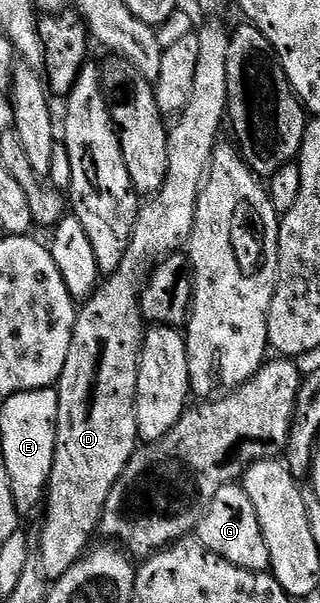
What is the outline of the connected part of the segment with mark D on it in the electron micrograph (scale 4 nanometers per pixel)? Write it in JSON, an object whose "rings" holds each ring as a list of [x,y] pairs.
{"rings":[[[210,19],[201,30],[197,32],[198,37],[198,60],[197,69],[194,70],[194,87],[190,91],[190,99],[186,103],[186,107],[175,118],[176,126],[171,126],[168,135],[168,174],[162,183],[162,187],[151,199],[145,200],[140,207],[140,213],[136,216],[134,223],[134,231],[128,240],[126,251],[122,255],[122,263],[118,263],[115,273],[107,274],[106,280],[97,288],[96,292],[79,306],[76,314],[76,322],[74,323],[74,335],[70,339],[70,355],[66,355],[66,367],[62,367],[62,375],[58,382],[58,417],[56,421],[57,441],[54,447],[53,469],[49,473],[49,479],[46,490],[46,507],[48,510],[44,513],[44,527],[39,530],[40,544],[38,553],[40,553],[39,568],[42,570],[45,578],[55,579],[66,575],[66,571],[70,571],[85,556],[84,548],[88,545],[88,540],[92,537],[92,532],[97,532],[100,516],[104,510],[106,499],[110,495],[110,491],[114,487],[114,483],[122,475],[122,471],[126,467],[126,463],[130,463],[130,459],[135,455],[138,448],[138,423],[136,422],[136,388],[138,387],[138,367],[140,366],[140,346],[144,344],[144,335],[146,332],[146,322],[144,316],[140,313],[140,298],[138,290],[145,284],[146,278],[156,268],[158,262],[177,252],[185,244],[190,235],[191,227],[194,225],[194,213],[196,201],[199,199],[199,193],[205,174],[208,171],[208,162],[211,159],[212,149],[218,142],[220,133],[220,120],[225,120],[228,111],[227,97],[227,81],[226,81],[226,59],[228,59],[229,41],[231,32],[228,27],[220,22],[220,19]]]}

